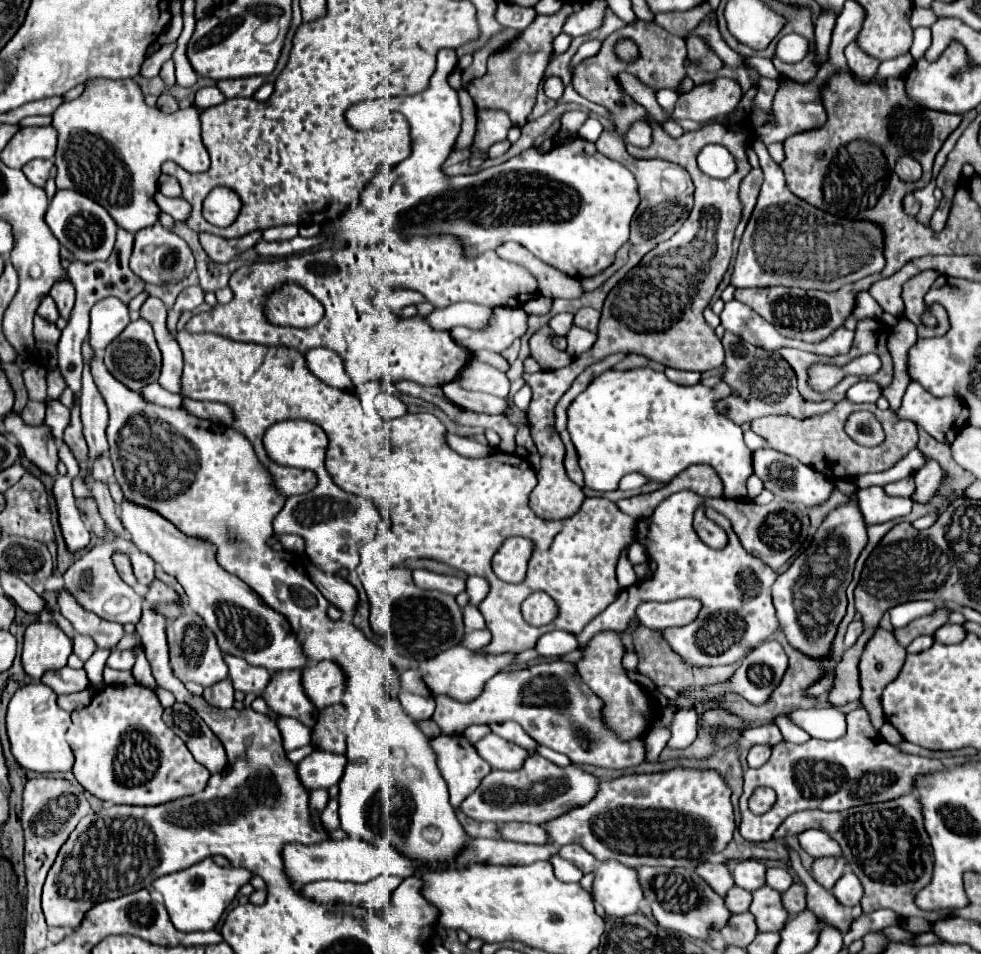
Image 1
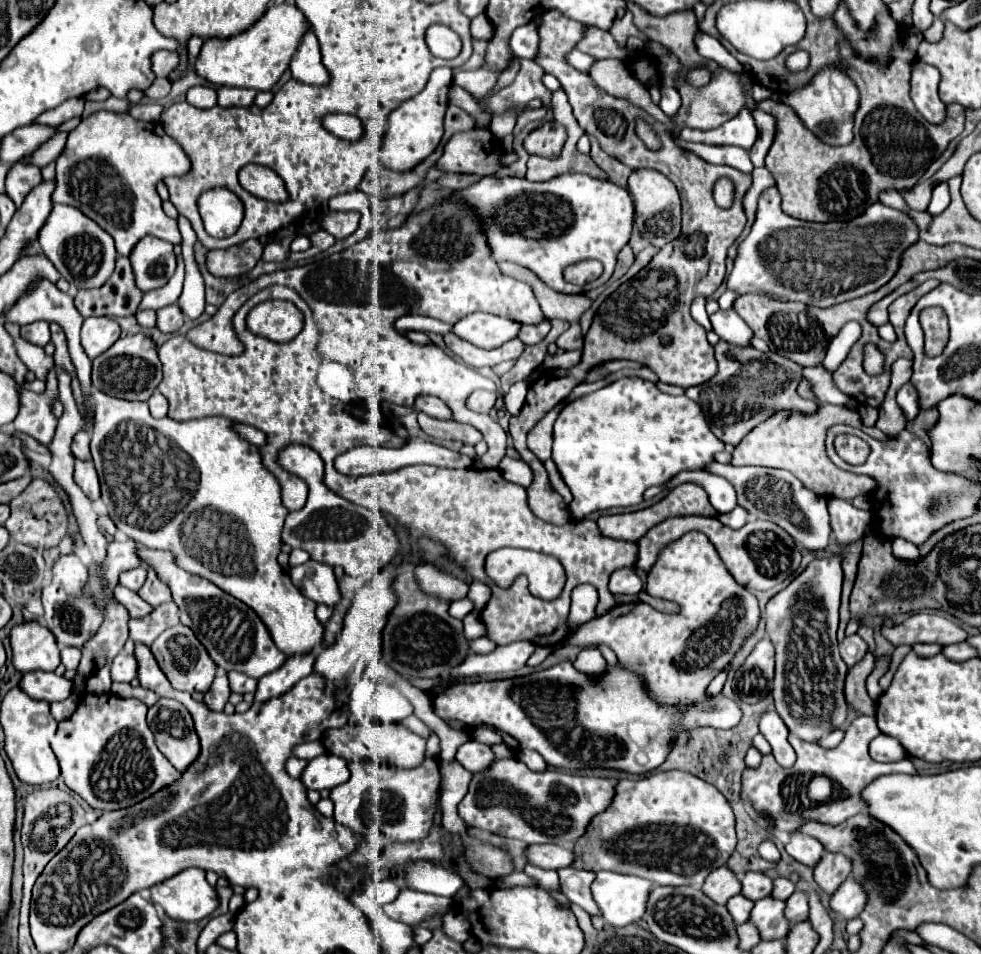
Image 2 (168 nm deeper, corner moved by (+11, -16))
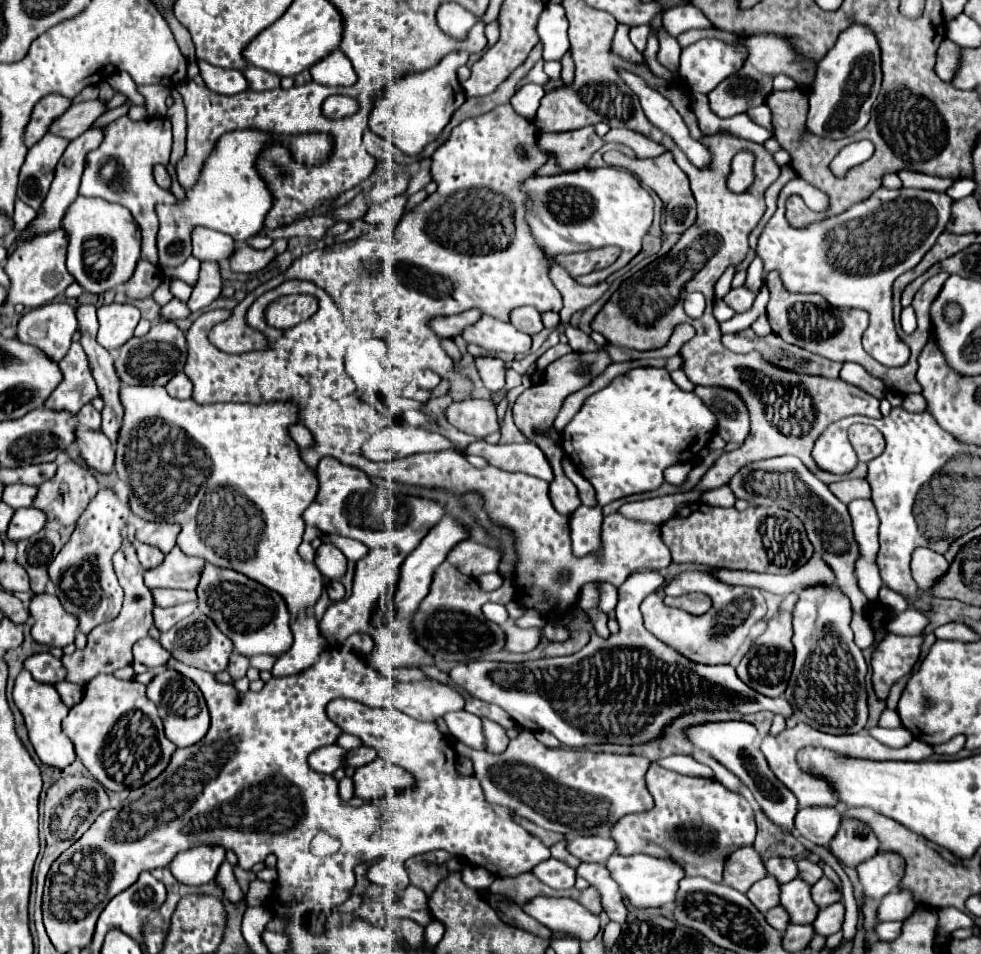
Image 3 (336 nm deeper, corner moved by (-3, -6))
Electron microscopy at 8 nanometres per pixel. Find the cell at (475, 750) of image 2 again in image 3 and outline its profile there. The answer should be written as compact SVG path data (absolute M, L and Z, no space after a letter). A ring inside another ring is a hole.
M465 710L447 712L443 718L447 722L447 728L449 728L451 736L455 736L459 742L467 744L469 748L485 750L487 742L485 742L481 718L477 718L475 714L469 714Z

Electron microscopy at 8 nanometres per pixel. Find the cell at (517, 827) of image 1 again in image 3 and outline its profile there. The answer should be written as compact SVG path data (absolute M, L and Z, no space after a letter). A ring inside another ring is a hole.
M577 836L567 842L567 850L581 862L605 864L607 858L615 852L615 842L601 836Z

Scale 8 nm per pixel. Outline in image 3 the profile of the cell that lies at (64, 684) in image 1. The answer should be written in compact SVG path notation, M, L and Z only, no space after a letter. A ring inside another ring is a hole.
M49 652L29 656L25 660L25 670L29 670L31 676L43 684L57 684L67 678L67 670L63 668L61 660L53 658Z

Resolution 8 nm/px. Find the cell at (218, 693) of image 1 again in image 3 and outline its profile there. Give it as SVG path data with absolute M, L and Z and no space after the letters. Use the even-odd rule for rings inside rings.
M233 652L231 658L229 658L229 666L227 666L227 672L231 674L233 682L239 680L239 678L243 678L247 674L247 668L249 668L249 658Z

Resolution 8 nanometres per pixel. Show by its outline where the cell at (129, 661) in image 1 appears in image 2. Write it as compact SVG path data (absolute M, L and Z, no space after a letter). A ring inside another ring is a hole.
M117 654L111 664L111 678L117 682L131 682L137 676L137 660L129 654Z

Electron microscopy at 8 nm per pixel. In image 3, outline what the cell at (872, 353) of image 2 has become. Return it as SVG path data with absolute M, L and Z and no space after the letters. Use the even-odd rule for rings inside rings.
M795 176L779 192L777 212L767 222L767 226L763 228L763 232L759 236L757 250L755 250L759 254L759 258L763 260L765 272L777 270L789 292L799 292L799 294L815 292L815 294L821 294L833 306L849 306L849 308L867 310L869 316L871 316L871 322L869 322L869 328L863 334L865 352L887 368L897 368L897 366L907 364L909 348L897 336L895 324L893 324L891 286L893 286L897 276L915 268L921 262L921 258L933 248L937 236L945 230L945 224L949 222L953 200L943 192L927 192L927 190L915 190L915 188L887 190L887 188L881 186L867 200L851 206L843 214L827 216L819 222L807 224L805 228L793 228L785 220L785 198L789 198L791 194L807 192L807 190L803 190L805 186L807 186L807 182L803 182L799 176Z

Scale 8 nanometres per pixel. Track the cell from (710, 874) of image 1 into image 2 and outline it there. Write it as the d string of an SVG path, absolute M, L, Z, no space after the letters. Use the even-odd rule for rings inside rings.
M725 864L721 868L715 868L703 888L701 888L711 900L715 900L717 904L727 904L727 900L735 894L741 894L741 882L739 878L733 874L731 868L727 868Z

